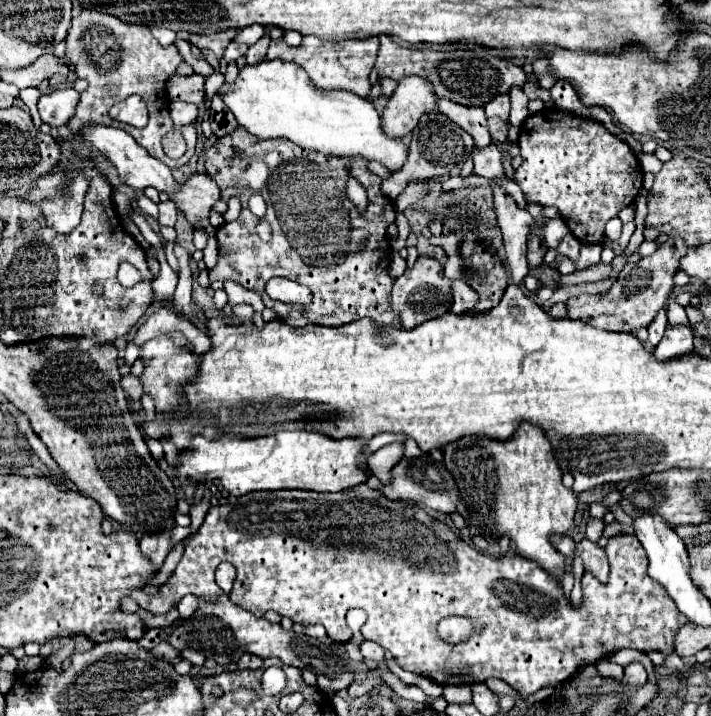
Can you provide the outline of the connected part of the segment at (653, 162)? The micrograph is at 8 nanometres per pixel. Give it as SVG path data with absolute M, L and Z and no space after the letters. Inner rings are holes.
M640 154L638 155L638 160L644 172L652 172L653 174L658 173L663 165L654 154Z

